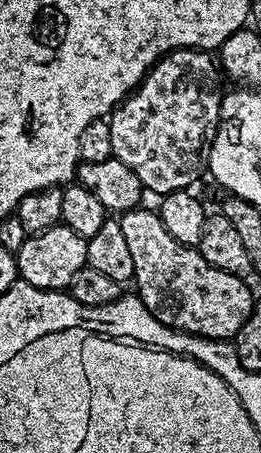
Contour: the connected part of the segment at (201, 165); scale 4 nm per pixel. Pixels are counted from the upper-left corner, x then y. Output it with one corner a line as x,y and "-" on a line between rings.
179,48
160,57
140,85
107,117
113,157
126,162
149,193
182,192
191,189
200,175
205,175
208,155
220,129
220,111
225,97
225,93
220,92
220,78
221,69
211,51

